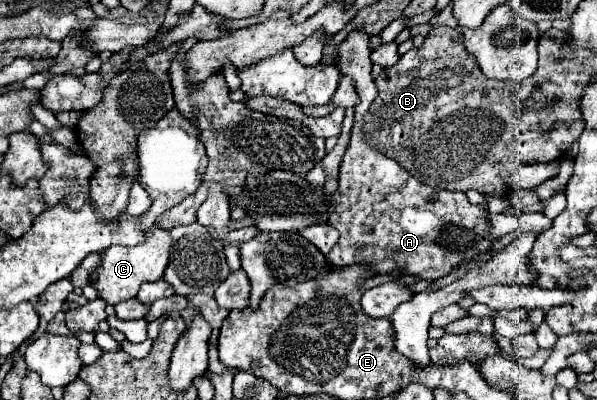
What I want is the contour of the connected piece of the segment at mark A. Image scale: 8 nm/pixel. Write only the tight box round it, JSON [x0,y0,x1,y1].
[328,32,494,280]

